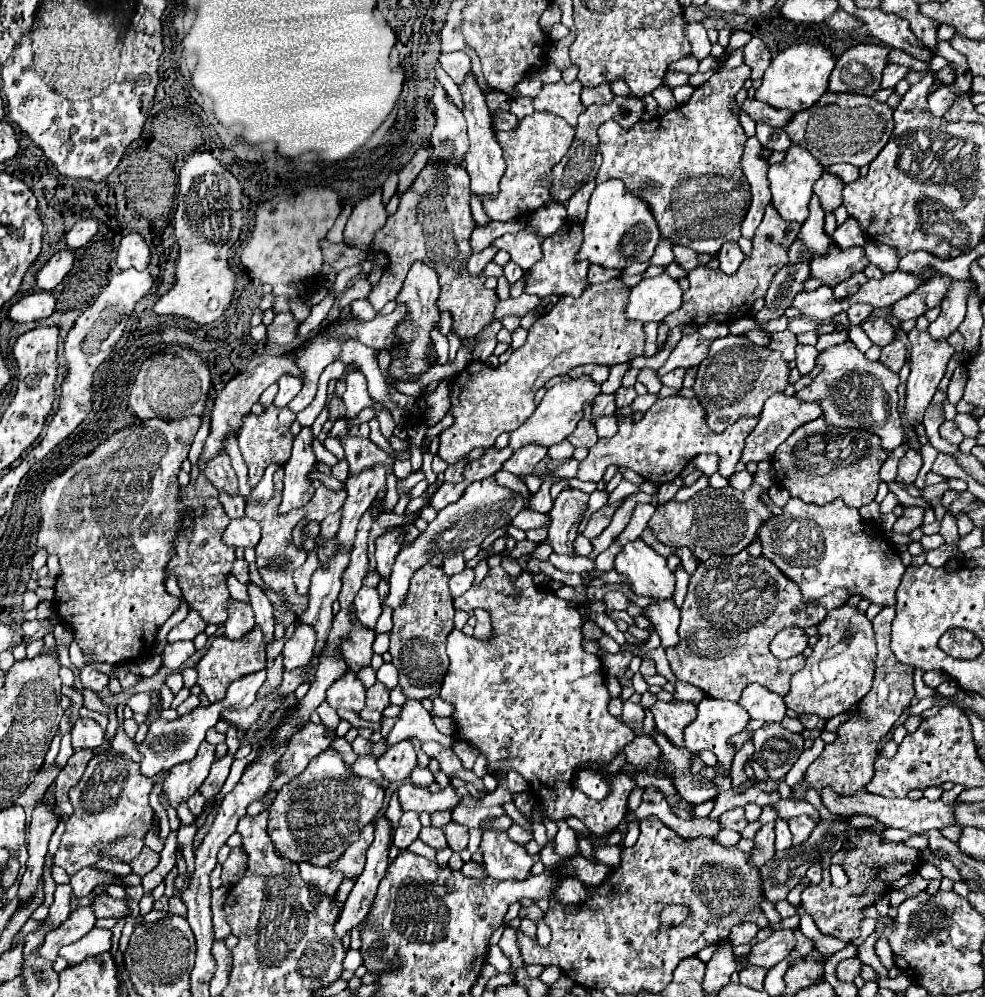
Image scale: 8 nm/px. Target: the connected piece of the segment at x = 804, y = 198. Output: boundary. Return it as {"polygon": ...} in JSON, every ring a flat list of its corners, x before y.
{"polygon":[[792,145,786,153,786,159,768,169,772,203,784,219,798,221,798,223,806,221,808,203,812,197,812,185,818,181,818,177,822,177,822,173,824,173,824,167,818,163,818,159,808,149,802,149,800,145]]}

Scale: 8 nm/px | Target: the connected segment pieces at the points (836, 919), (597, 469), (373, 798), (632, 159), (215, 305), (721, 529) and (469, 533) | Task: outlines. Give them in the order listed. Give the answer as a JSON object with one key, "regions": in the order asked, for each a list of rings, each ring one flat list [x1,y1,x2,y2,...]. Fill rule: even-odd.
{"regions":[[[860,829,848,839,848,843,832,857,832,863,840,865,848,875,848,885,834,889,831,885,829,869,823,869,822,883,808,885,802,891,802,907,814,919,816,927,824,935,832,935,846,943,858,937,860,921,864,919,864,909,876,905,882,895,892,891,892,883,904,875,912,875,922,867,920,851,906,847,896,841,882,841,882,837,872,829]],[[680,395,658,399,640,421,634,421,630,407,622,407,616,413,620,423,618,433,610,439,598,439,598,443,588,451,588,457,580,463,576,475,580,481,598,483,610,465,622,465,640,473,646,481,662,485,678,477,682,469,700,453,720,455,720,475,730,477,736,471,736,463,740,461,744,439,758,423,758,417,742,417,726,431,714,433,706,425,706,411,700,399,688,399]],[[326,749,276,795,268,835,282,857,294,863,326,867,360,839,362,829,374,821,382,803,384,789,376,781,354,775,336,749]],[[742,63,740,67,736,69,728,69,728,67,722,67,720,71,716,71,712,75,712,79,708,83,704,83,700,89,696,89,690,97,690,101,686,105,680,105,678,109,666,113,664,117,656,117,648,123,636,123,630,131,622,129,616,121,606,121,600,129,598,129,598,137,600,137,600,153,602,153,602,165,600,165,600,171,598,171,598,177,596,181,602,183,602,181,608,181,608,179,620,179,626,183,626,187,632,191,632,193,638,193,638,197,646,197,646,201,650,203,652,207,652,213,654,217,658,217,658,227,660,227,660,233,664,237,670,237,674,244,684,245,684,247,690,247,698,253,710,253,710,255,716,255,724,243,728,241,738,241,740,239,740,225,748,213,748,207,750,207,750,185,742,173,742,167,740,167,740,161,742,161,742,155,744,155,744,145,748,141,738,117,732,113,732,101,736,97,736,93,744,87,744,81,750,77,750,67,746,63]],[[210,153,192,155,180,169,178,183,180,189,174,215,176,239,180,245,178,275,174,287,154,305,154,311,158,315,190,317,198,325,210,325,230,307,236,291,236,275,228,263,228,253,238,243,244,227,244,187]],[[758,463,758,471,754,473,754,483,748,491,736,491,730,485,724,489,708,487,688,501,668,501,658,505,654,517,648,527,654,531,656,539,668,547,688,547,698,563,704,563,710,555,736,555,746,549,756,537,760,527,774,517,774,513,760,499,764,491,768,491,774,483,772,463]],[[494,477,470,485,470,489,466,489,466,493,462,495,462,501,458,501,454,505,448,505,446,509,438,511,436,519,426,527,422,537,418,537,414,547,400,549,400,553,396,557,396,563,392,567,390,595,388,595,386,603,392,609,402,605,402,601,406,597,406,591,408,591,408,585,410,585,410,579,412,579,416,569,420,569,426,563,440,565,444,559,448,559,452,555,462,555,462,551,466,547,480,545,494,531,494,527,500,529,500,527,508,525,512,521,512,517,516,517,522,509,526,509,524,497,520,493,508,489,508,487,498,485]]]}

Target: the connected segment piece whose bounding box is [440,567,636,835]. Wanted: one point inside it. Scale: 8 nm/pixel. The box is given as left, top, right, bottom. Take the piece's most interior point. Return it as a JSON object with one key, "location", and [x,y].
{"location":[532,700]}

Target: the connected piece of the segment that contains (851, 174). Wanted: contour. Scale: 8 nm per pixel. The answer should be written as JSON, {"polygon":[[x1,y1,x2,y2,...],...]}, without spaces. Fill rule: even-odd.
{"polygon":[[848,163,830,165,830,167,828,167,828,171,830,171,832,175,836,175,836,177,840,177,844,183,852,183,852,181,856,181,856,179,860,177,860,173,858,173,858,167,854,167,854,165,848,165]]}

